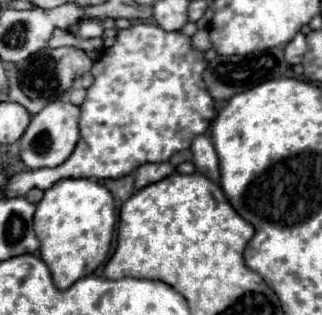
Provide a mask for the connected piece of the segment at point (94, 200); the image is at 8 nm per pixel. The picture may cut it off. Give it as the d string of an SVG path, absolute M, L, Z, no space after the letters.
M60 180L36 204L34 232L40 240L40 256L52 272L58 290L68 290L80 278L94 274L106 262L116 226L116 208L112 194L96 180Z

